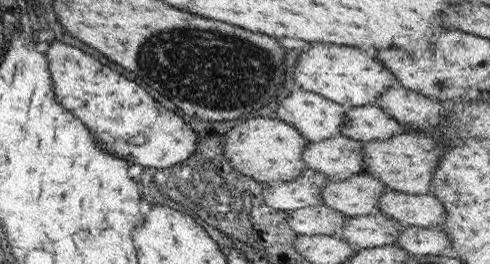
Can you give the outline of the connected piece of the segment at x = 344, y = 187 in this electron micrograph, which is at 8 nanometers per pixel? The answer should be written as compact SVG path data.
M367 173L349 179L328 180L323 186L322 203L346 216L365 216L380 213L378 197L388 191L386 185Z

